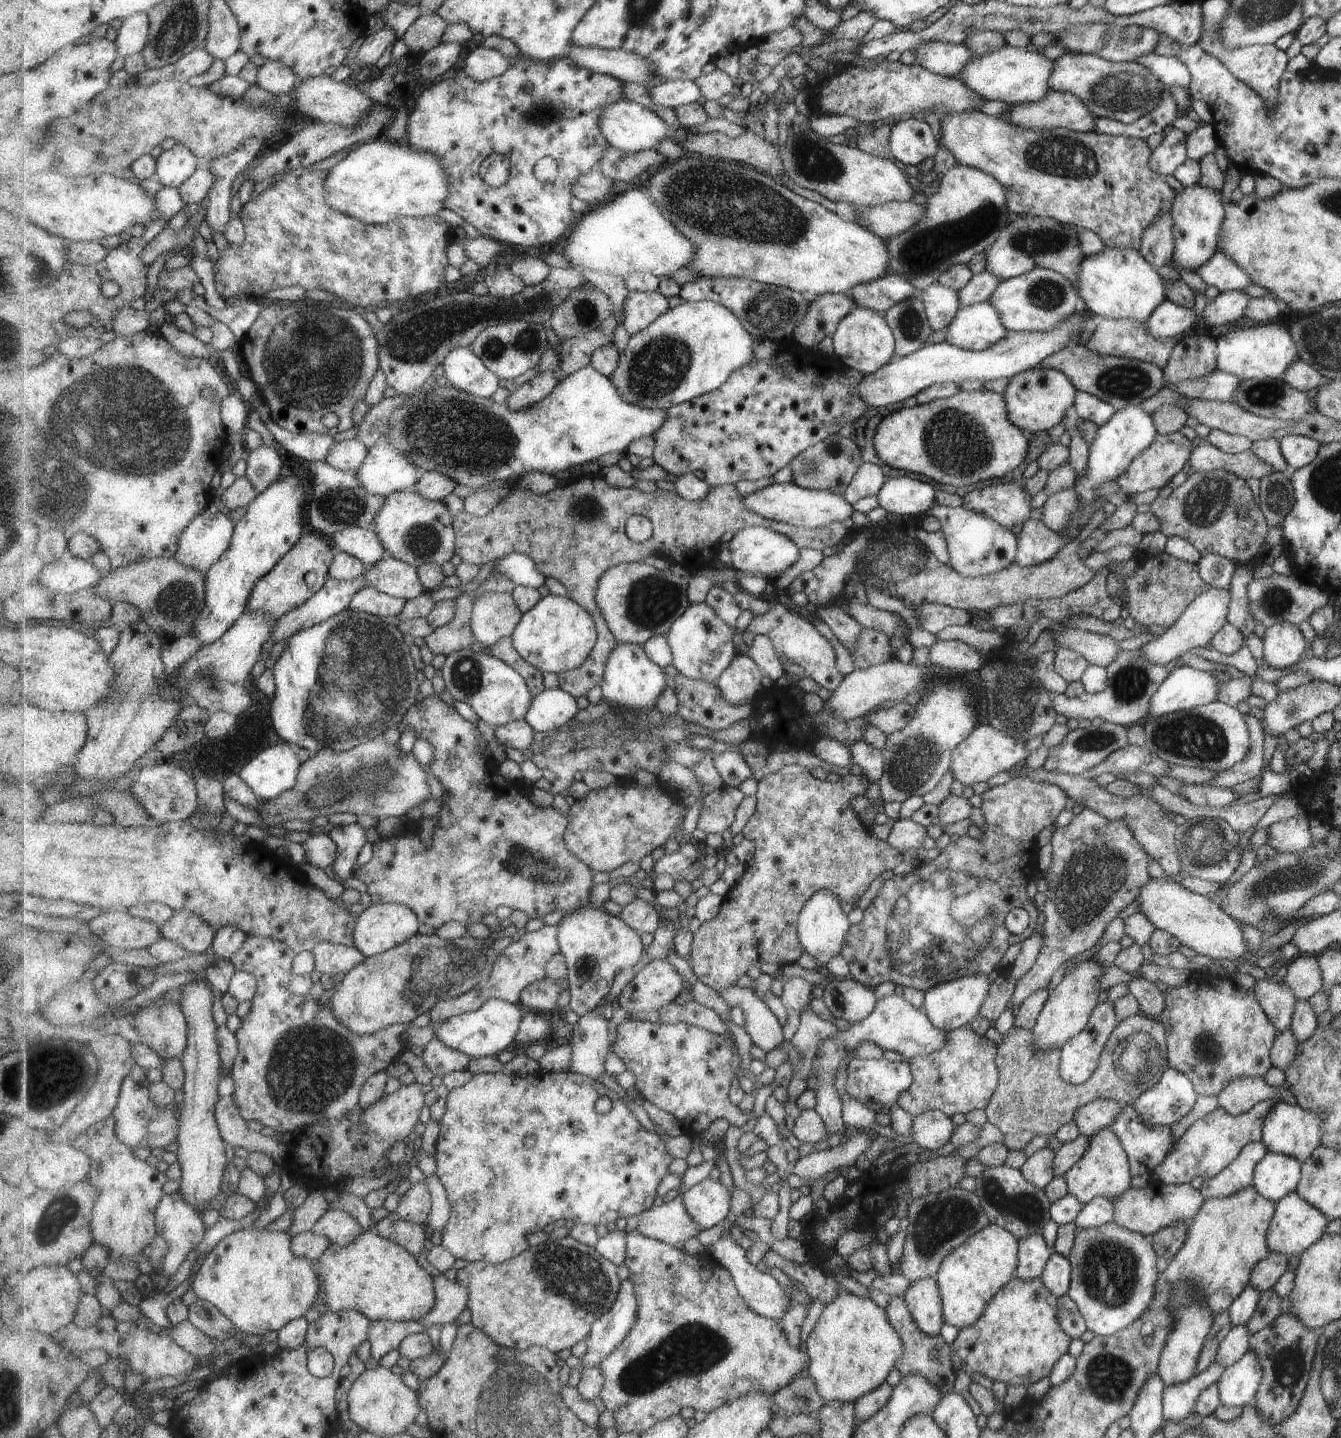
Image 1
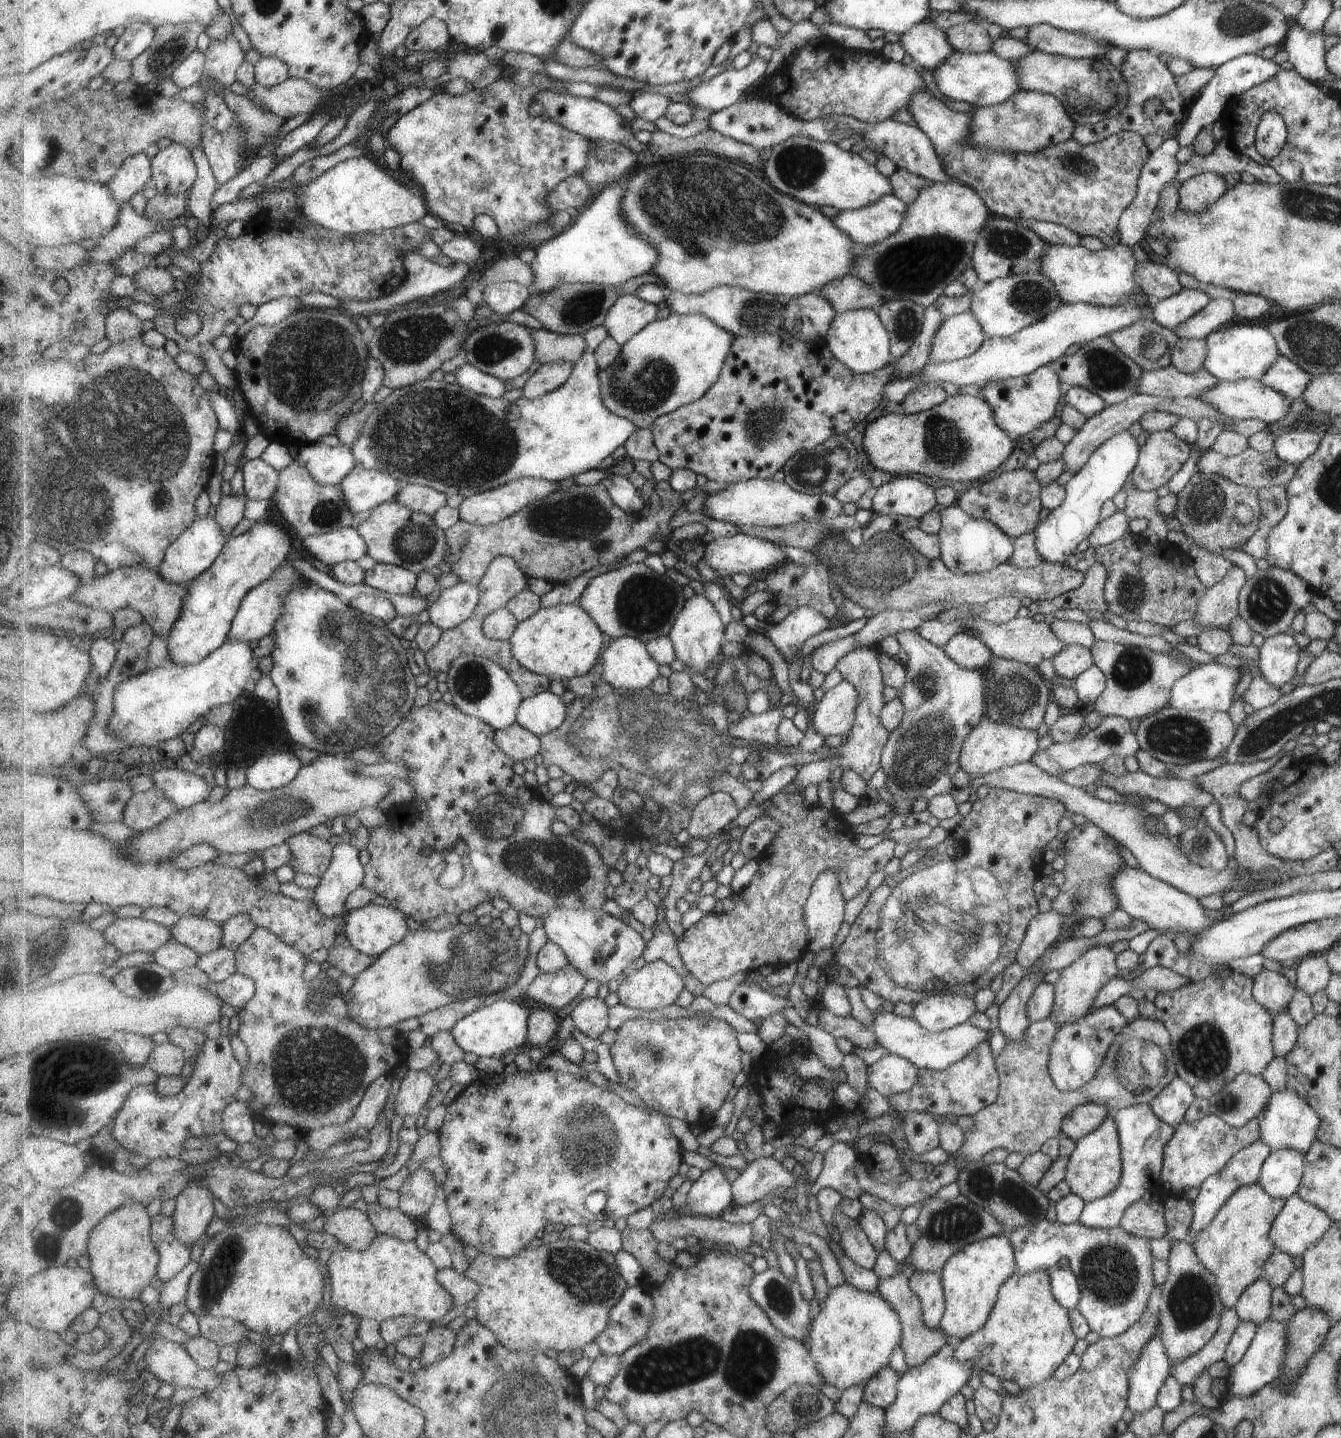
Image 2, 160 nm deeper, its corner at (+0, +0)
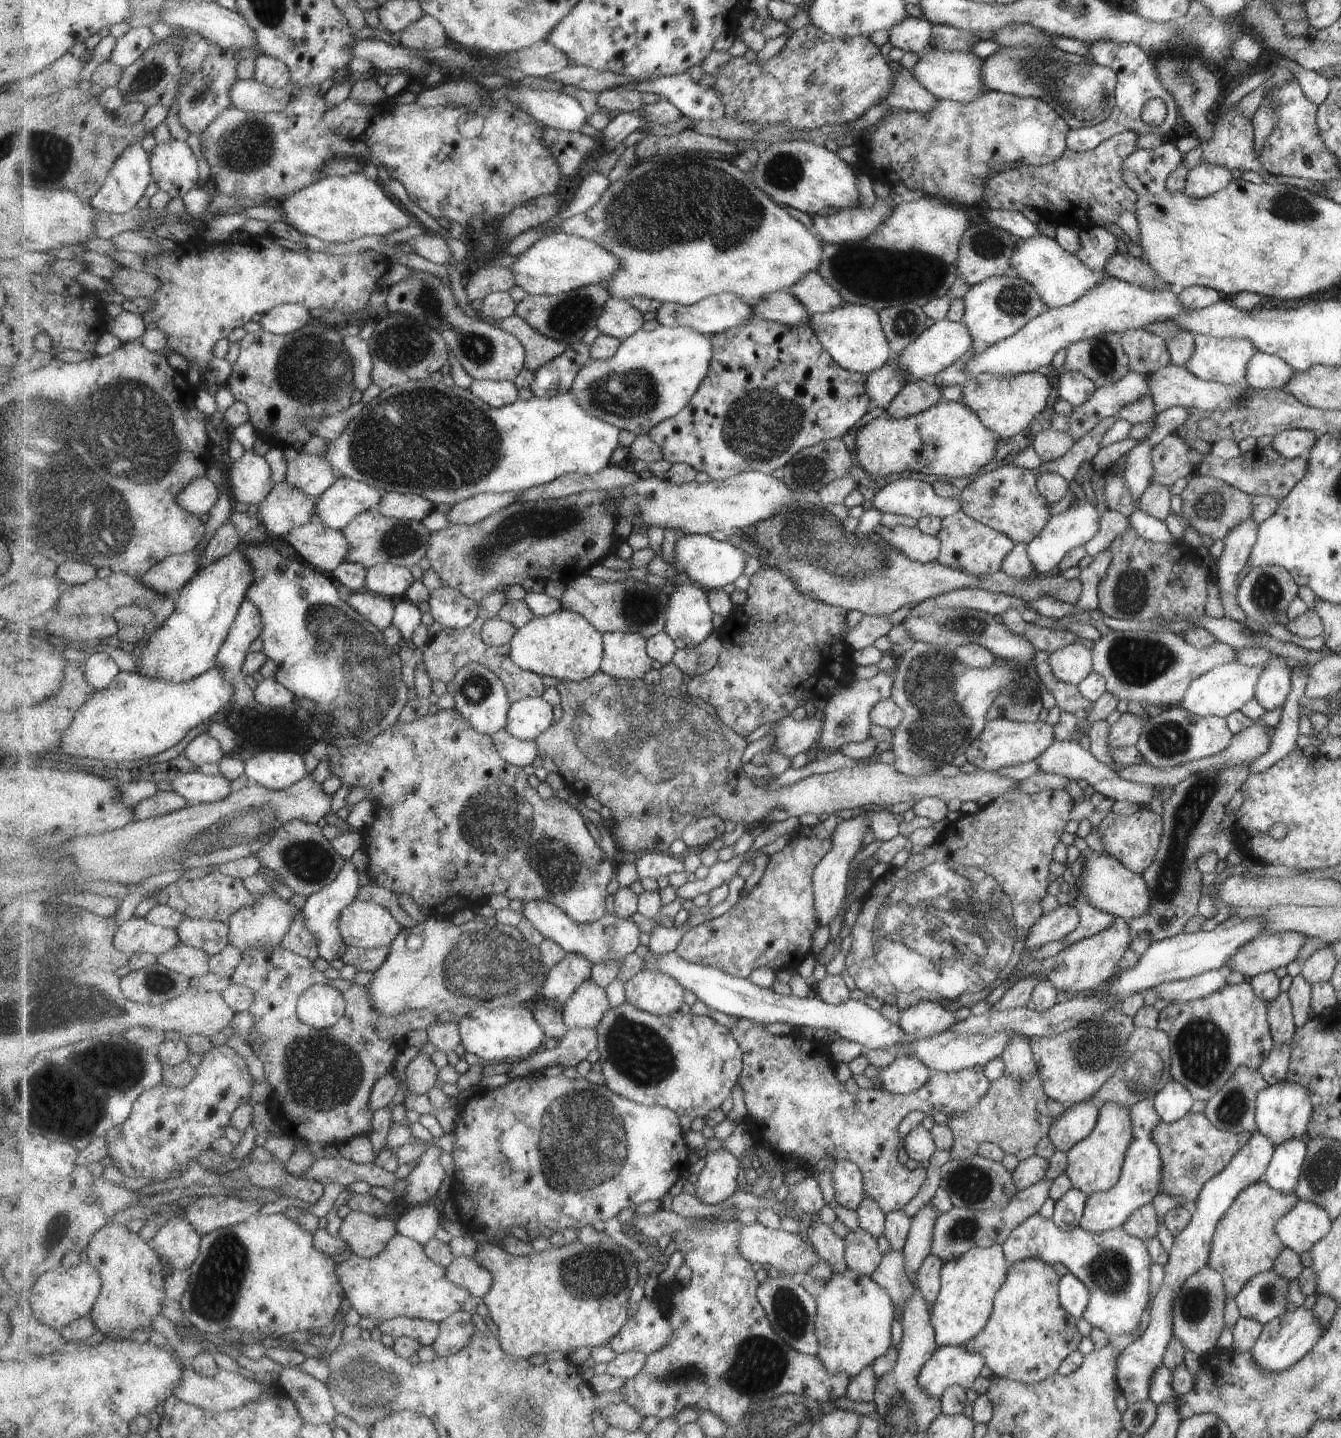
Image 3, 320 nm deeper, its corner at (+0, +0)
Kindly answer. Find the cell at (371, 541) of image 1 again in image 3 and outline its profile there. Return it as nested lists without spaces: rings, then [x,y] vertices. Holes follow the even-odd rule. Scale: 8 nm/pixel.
[[[320,521],[303,526],[284,538],[306,564],[328,575],[346,560],[351,551],[351,542],[343,534],[343,529],[330,528]]]

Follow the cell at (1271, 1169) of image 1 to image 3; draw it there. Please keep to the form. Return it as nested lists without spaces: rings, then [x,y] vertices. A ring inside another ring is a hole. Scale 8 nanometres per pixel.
[[[1308,1136],[1294,1138],[1274,1148],[1271,1164],[1267,1164],[1267,1176],[1262,1176],[1270,1188],[1277,1192],[1295,1194],[1295,1186],[1303,1165]]]

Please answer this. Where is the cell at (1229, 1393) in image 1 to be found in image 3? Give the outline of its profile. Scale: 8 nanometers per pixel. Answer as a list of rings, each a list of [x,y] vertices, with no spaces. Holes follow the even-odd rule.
[[[1303,1307],[1286,1310],[1279,1317],[1262,1325],[1262,1330],[1249,1351],[1251,1360],[1259,1370],[1281,1372],[1298,1363],[1299,1358],[1313,1348],[1313,1344],[1319,1340],[1324,1330],[1315,1320],[1312,1310],[1305,1310]]]

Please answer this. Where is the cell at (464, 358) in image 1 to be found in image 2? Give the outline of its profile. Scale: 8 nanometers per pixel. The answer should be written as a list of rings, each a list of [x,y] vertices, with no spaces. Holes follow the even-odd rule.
[[[467,362],[455,373],[455,378],[463,388],[496,399],[508,391],[502,378],[487,374]]]

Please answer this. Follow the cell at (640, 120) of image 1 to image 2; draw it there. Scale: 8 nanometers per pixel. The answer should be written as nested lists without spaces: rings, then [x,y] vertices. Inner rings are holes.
[[[547,89],[538,92],[536,101],[543,106],[542,114],[551,117],[570,131],[586,136],[590,141],[602,140],[620,143],[633,136],[633,132],[627,126],[623,126],[621,114],[617,114],[611,105],[601,103],[597,99],[578,97]]]

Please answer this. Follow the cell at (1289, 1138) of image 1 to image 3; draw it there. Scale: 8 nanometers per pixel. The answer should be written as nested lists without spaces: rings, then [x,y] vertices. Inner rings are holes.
[[[1281,1080],[1268,1085],[1257,1094],[1254,1115],[1256,1129],[1261,1135],[1267,1136],[1267,1140],[1273,1142],[1275,1147],[1299,1136],[1303,1138],[1307,1135],[1307,1120],[1311,1116],[1311,1108],[1309,1096],[1301,1085]]]

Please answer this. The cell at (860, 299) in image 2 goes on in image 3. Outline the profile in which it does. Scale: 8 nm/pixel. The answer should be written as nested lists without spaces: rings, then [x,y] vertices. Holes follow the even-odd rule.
[[[819,272],[803,276],[803,280],[793,284],[787,291],[797,296],[807,306],[807,312],[813,315],[829,312],[845,304],[845,300],[841,300],[843,296],[835,292],[835,288],[829,286]]]

